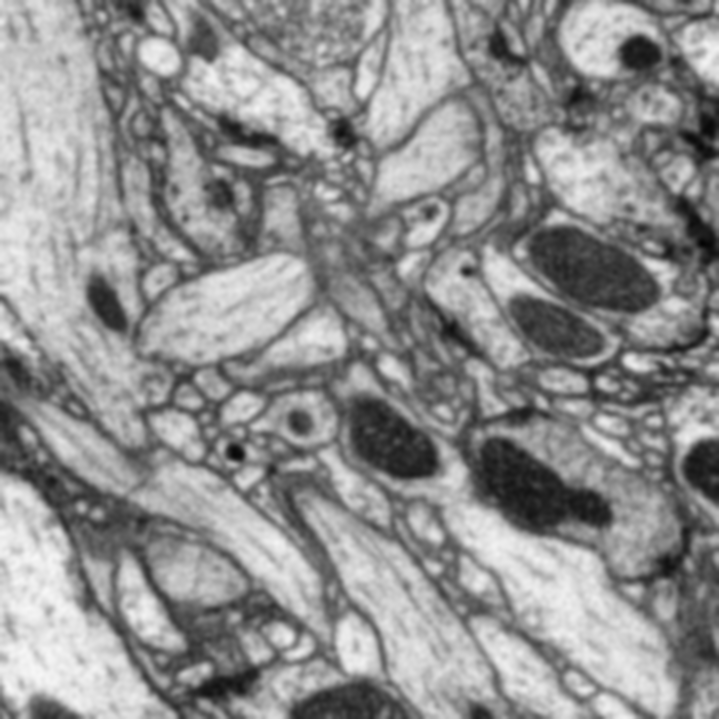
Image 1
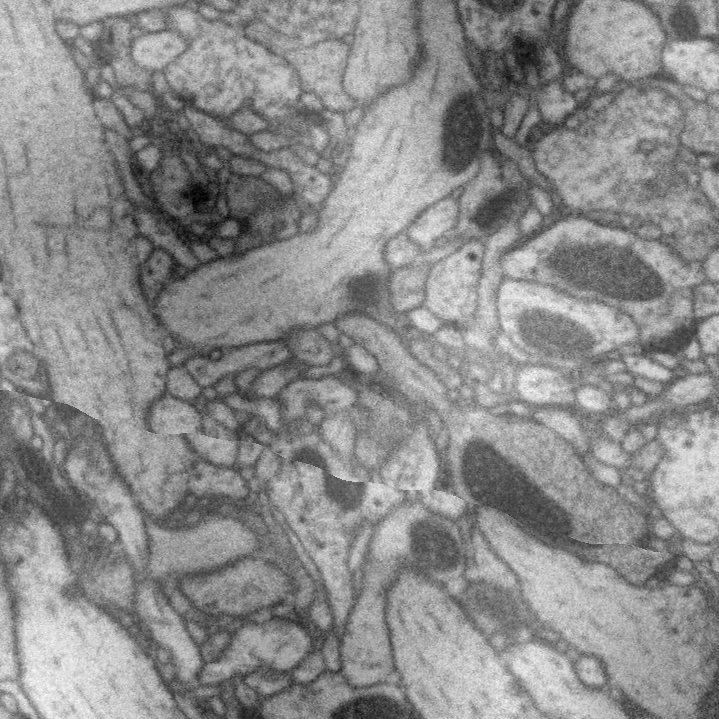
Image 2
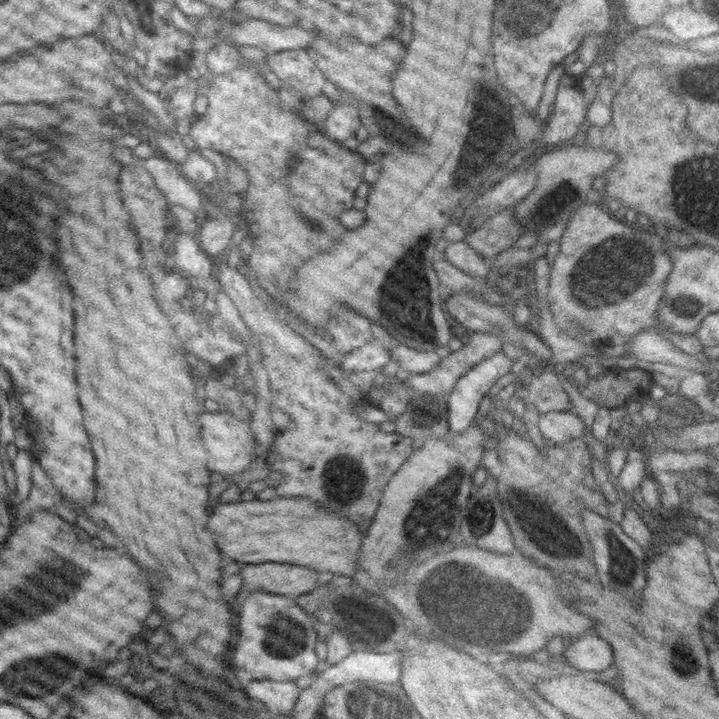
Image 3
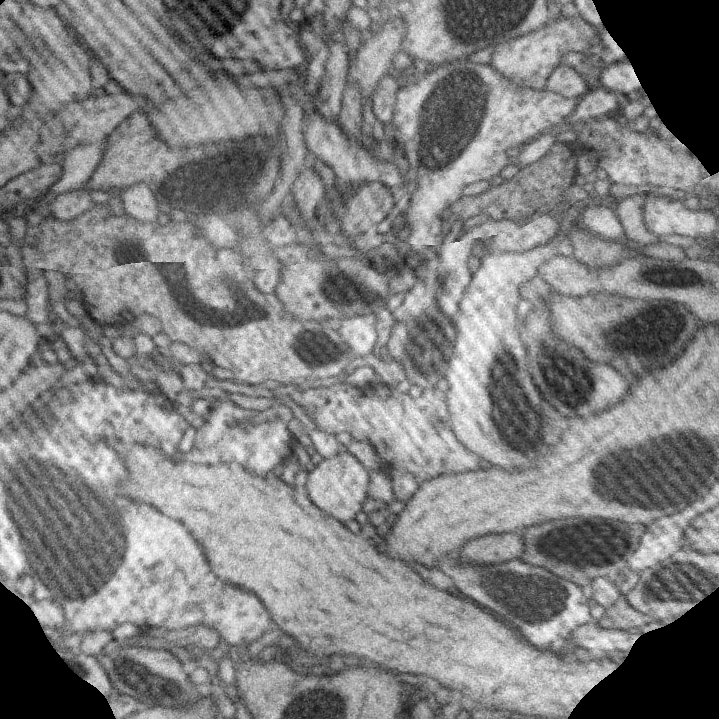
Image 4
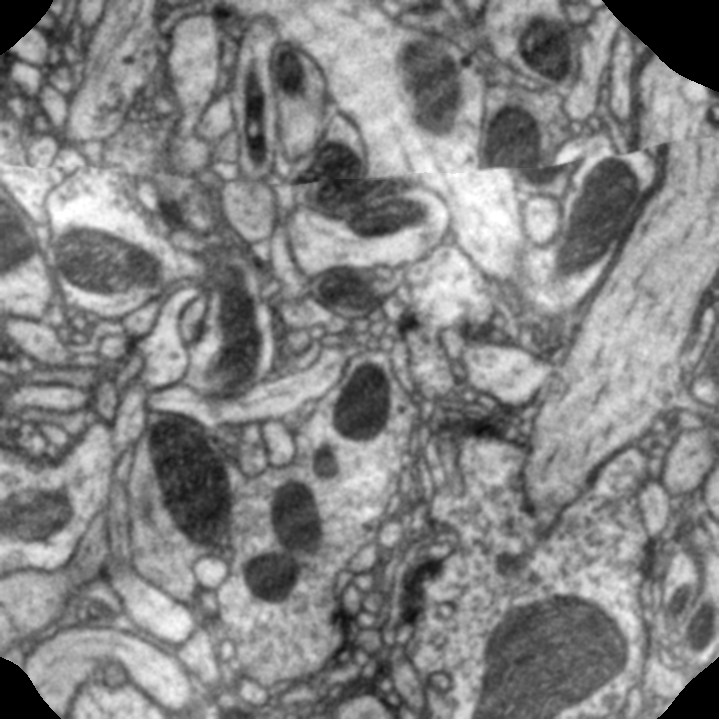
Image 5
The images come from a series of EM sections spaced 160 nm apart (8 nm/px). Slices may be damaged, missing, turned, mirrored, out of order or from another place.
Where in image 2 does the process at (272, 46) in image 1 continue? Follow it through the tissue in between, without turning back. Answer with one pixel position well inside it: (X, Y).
(320, 68)

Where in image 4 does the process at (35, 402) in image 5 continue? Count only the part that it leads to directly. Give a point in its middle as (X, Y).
(335, 80)

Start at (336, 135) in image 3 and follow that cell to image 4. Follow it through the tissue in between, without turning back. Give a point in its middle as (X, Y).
(139, 203)

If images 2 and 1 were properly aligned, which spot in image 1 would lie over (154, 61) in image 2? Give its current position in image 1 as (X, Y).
(180, 67)

